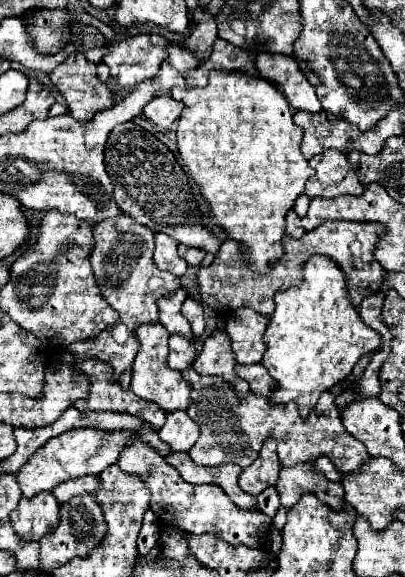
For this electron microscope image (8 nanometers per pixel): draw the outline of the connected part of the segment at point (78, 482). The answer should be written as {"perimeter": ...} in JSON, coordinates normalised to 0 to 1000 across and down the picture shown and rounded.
{"perimeter":[[[210,823],[210,827],[195,827],[195,830],[170,830],[160,837],[146,837],[146,844],[136,844],[136,851],[126,851],[126,854],[146,868],[146,875],[156,875],[175,861],[210,858],[210,854],[230,854],[240,844],[244,844],[244,827]]]}

